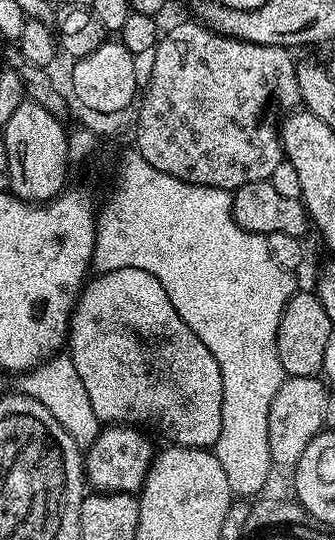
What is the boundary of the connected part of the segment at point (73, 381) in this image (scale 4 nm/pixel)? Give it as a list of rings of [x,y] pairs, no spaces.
[[[58,353],[32,371],[24,372],[18,379],[21,380],[18,381],[16,390],[44,405],[47,413],[51,413],[51,417],[63,425],[63,429],[76,441],[78,447],[87,449],[96,441],[103,424],[95,417],[95,409],[91,409],[91,397],[87,397],[87,389],[68,354]]]

